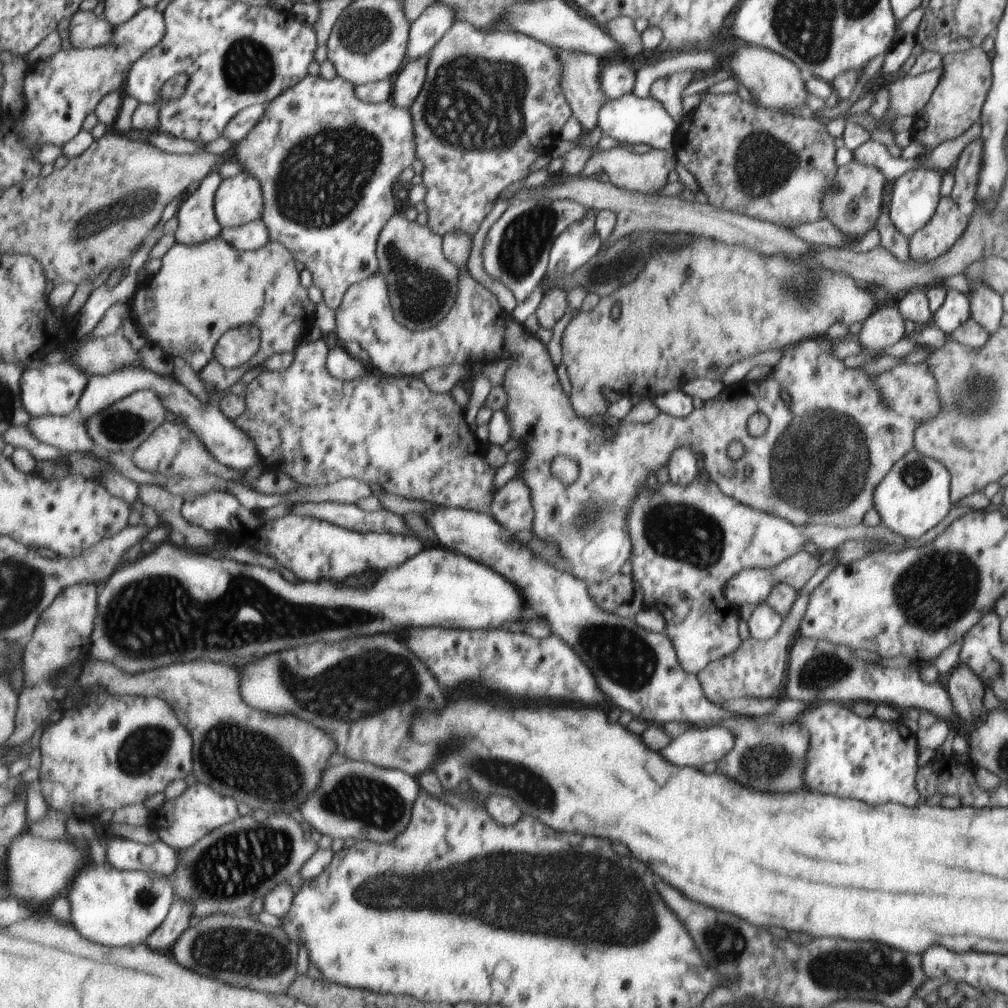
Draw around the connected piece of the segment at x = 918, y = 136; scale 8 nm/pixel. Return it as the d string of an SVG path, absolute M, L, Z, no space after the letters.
M973 48L968 52L957 52L952 55L946 54L942 58L942 62L944 74L938 80L938 86L932 92L931 99L926 103L926 106L913 116L913 127L910 130L912 140L920 142L928 150L928 153L932 152L941 142L960 136L979 120L982 107L987 102L988 90L992 87L992 61L982 48Z

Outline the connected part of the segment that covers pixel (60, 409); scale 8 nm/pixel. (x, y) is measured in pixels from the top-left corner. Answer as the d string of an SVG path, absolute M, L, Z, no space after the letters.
M68 359L63 362L37 365L26 369L22 379L22 392L25 407L35 417L38 416L68 416L77 415L80 401L91 376L88 376L80 366Z

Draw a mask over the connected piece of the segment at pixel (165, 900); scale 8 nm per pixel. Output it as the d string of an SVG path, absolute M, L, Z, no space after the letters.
M109 860L103 864L92 861L90 866L66 895L71 904L70 922L84 938L104 946L144 944L171 915L178 897L174 879L156 871L121 870Z

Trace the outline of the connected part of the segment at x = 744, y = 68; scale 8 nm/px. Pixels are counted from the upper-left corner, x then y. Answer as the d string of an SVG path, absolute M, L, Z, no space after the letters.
M744 44L734 50L730 58L730 66L733 77L746 87L757 107L794 115L793 110L804 106L807 102L809 94L800 78L798 66L787 57L780 56L768 48L760 48L760 45L755 44Z

